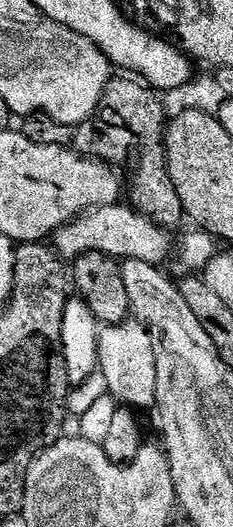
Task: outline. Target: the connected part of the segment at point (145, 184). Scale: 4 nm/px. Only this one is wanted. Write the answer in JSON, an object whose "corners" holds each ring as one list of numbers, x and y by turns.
{"corners":[[127,75,119,76,108,81,93,115,81,124,62,125,51,117,32,115,22,122,21,131,33,143,65,145,82,157,94,157,106,165,120,170,127,169,125,181,129,193,131,189,131,208,145,215,145,219,157,223,160,229,175,231,185,221,185,214,177,195,177,187,173,187,173,179,169,179,165,116,163,105,159,102,160,94,142,80]]}

